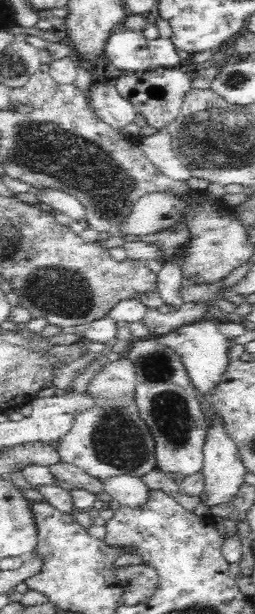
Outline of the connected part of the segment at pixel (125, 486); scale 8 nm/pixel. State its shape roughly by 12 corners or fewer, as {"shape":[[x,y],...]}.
{"shape":[[141,478],[106,480],[104,491],[121,507],[147,506],[150,489]]}

